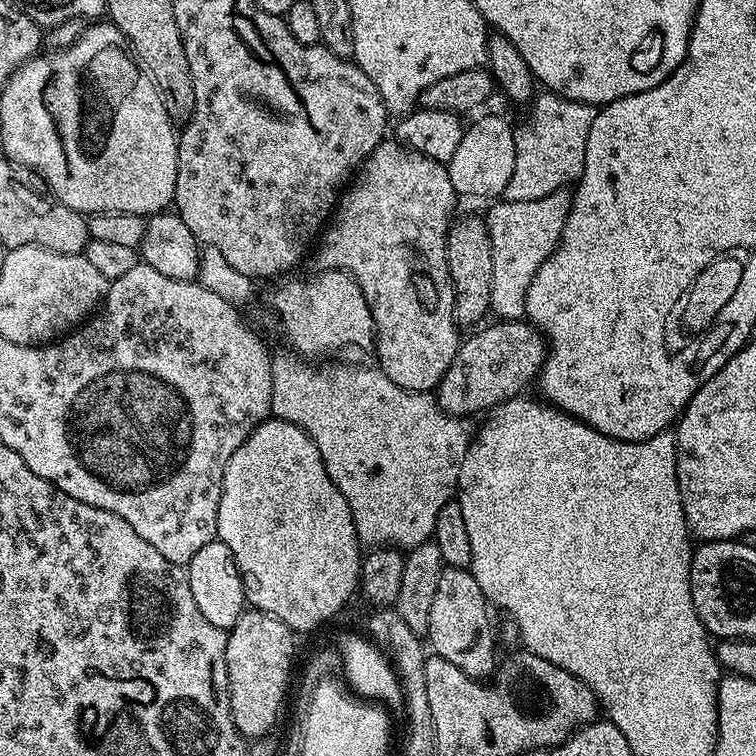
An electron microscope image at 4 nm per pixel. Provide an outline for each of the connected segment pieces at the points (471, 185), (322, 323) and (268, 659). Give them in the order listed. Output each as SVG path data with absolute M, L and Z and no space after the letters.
M487 112L465 127L458 148L448 161L447 170L457 195L478 198L499 197L510 182L515 162L515 129L507 117Z
M324 270L316 275L320 276L312 276L309 280L285 279L272 300L291 349L304 358L328 358L331 352L340 352L343 348L371 349L376 327L356 279L347 272L335 270Z
M245 610L234 627L227 629L226 674L234 726L245 738L264 738L276 724L288 679L292 676L292 655L296 652L294 633L278 618L265 612Z

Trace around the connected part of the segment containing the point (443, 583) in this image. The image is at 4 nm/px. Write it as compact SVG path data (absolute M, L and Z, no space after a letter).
M445 567L438 578L434 606L430 606L430 626L426 640L435 655L446 658L446 662L454 662L458 670L470 674L470 678L475 680L487 681L498 668L496 652L492 649L492 620L488 612L489 602L471 571L467 568Z

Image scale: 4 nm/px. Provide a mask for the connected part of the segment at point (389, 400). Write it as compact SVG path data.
M289 354L290 356L279 356L277 355L272 362L272 416L278 420L285 420L286 422L290 422L294 426L298 426L301 430L310 437L310 439L314 442L314 446L318 446L318 454L322 454L322 462L326 466L326 474L330 474L330 478L334 482L334 486L338 486L338 490L342 494L342 498L346 498L346 506L350 506L350 514L354 518L354 530L356 531L356 537L359 538L361 545L367 546L369 549L374 548L395 548L397 550L411 550L416 548L419 544L429 543L433 539L432 531L434 530L434 526L438 522L438 514L442 510L442 506L446 506L447 504L453 503L454 497L458 492L458 474L462 474L462 461L466 458L466 454L468 453L469 446L472 445L472 437L473 433L471 431L468 432L468 428L463 419L459 416L450 416L447 412L443 412L440 409L440 403L435 398L435 395L431 391L428 390L417 390L412 386L405 386L402 384L395 384L394 382L390 382L390 378L386 378L386 374L382 371L379 366L373 366L372 368L368 364L328 364L332 362L324 362L324 364L319 368L319 363L309 362L307 359L301 358L296 354Z

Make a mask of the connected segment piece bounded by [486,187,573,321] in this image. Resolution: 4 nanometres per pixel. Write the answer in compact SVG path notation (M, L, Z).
M565 187L554 190L544 198L538 198L537 201L508 201L501 199L500 204L496 204L486 215L488 233L492 243L492 257L494 258L494 278L492 279L492 289L490 290L491 311L497 312L501 321L523 320L526 316L526 290L538 274L538 266L550 258L552 251L560 244L560 235L566 226L566 218L570 214L572 205L571 187Z

